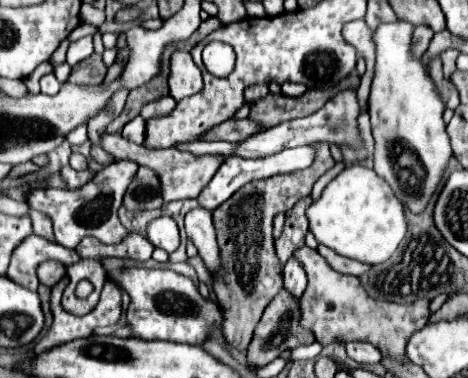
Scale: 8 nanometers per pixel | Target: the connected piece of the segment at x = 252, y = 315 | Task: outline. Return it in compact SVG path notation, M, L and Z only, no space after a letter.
M328 144L312 146L316 148L316 160L304 172L276 174L272 178L246 184L212 212L222 258L220 276L214 278L214 292L218 294L220 308L224 308L224 338L238 348L246 348L250 344L264 308L282 288L282 264L276 260L272 218L278 212L288 212L302 196L308 196L312 192L312 184L334 166Z

